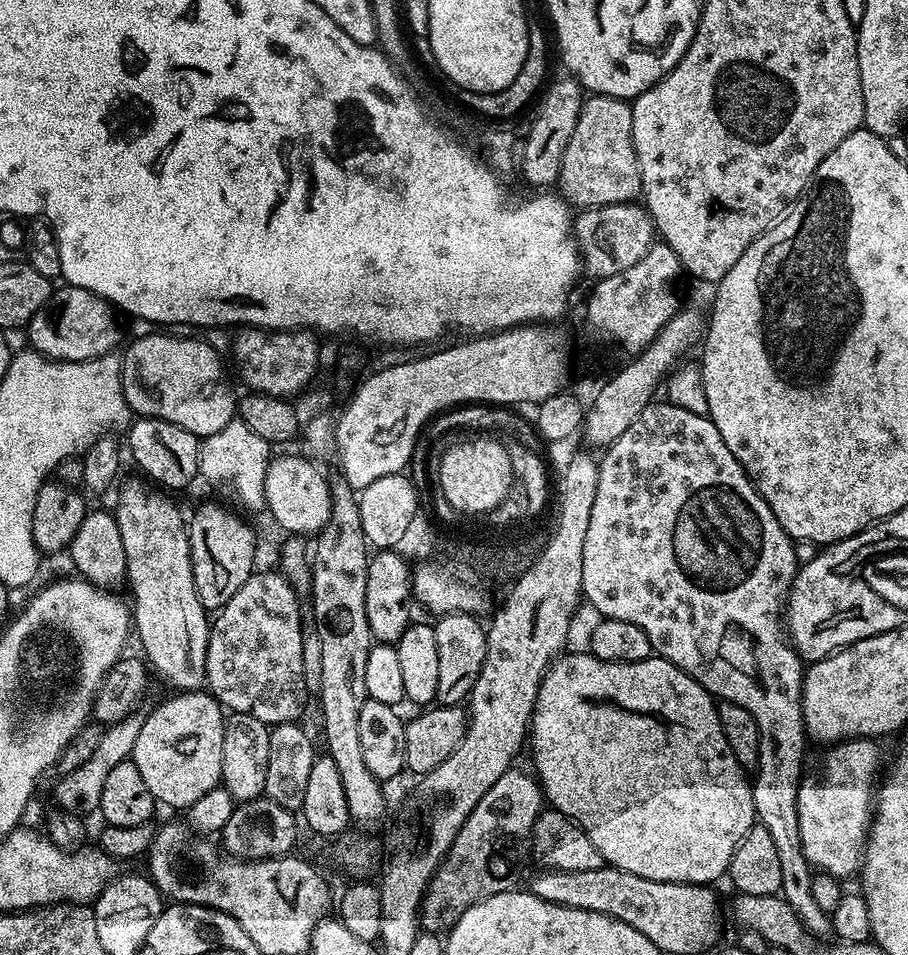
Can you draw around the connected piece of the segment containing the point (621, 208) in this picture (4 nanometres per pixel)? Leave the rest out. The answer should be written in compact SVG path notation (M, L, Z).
M636 202L577 211L572 222L572 235L576 237L576 246L580 250L583 271L587 275L589 272L592 278L630 270L630 266L642 259L654 243L654 229L648 210Z

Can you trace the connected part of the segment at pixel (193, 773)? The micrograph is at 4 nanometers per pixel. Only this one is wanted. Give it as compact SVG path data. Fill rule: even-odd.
M208 690L177 691L169 700L162 701L152 713L149 711L145 715L144 725L142 730L138 730L138 742L134 742L130 759L138 766L142 779L146 782L146 786L150 786L150 794L157 802L187 810L194 802L198 802L198 798L202 798L202 794L217 788L221 783L225 719L225 709Z

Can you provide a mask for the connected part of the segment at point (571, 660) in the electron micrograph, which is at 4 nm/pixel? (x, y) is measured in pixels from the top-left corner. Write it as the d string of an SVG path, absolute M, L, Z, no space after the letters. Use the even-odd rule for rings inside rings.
M587 650L570 652L557 656L548 665L532 711L530 748L532 744L532 760L536 763L534 772L538 777L543 799L547 803L549 800L552 803L549 805L555 811L569 816L584 831L586 838L594 842L598 854L602 854L605 865L638 874L638 878L650 878L658 882L711 885L712 880L727 873L730 858L734 858L734 850L738 850L742 838L746 838L752 825L757 823L752 785L738 758L734 758L734 750L730 750L726 734L722 734L722 722L718 722L716 709L717 701L697 680L690 678L690 674L655 654L647 656L642 662L606 662Z

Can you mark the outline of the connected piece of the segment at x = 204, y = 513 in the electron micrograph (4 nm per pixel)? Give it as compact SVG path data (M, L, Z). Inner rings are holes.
M204 504L187 521L192 551L192 573L198 598L205 610L219 610L251 578L256 560L256 536L240 516L220 504Z

